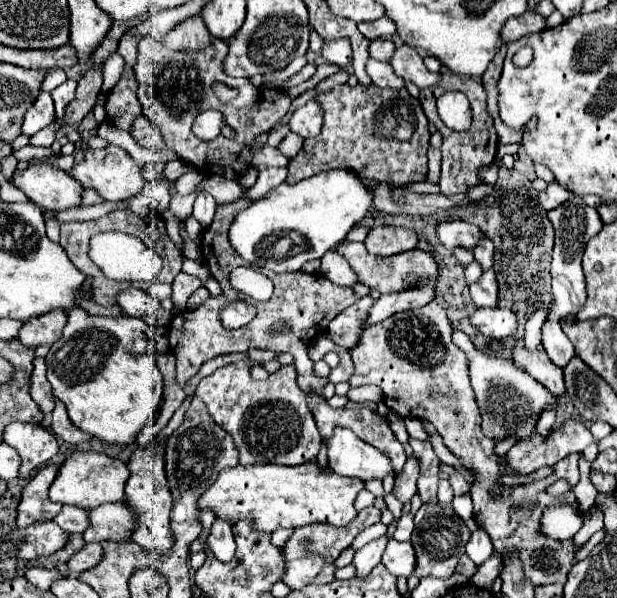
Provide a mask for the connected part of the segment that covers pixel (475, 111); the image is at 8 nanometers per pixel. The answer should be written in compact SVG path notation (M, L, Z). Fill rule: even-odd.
M442 70L442 82L438 86L434 86L434 88L420 90L420 102L422 102L424 114L428 116L430 122L434 122L434 126L438 128L438 132L444 138L444 144L440 148L442 150L442 174L440 174L440 190L442 190L442 194L446 194L446 196L466 194L472 186L484 184L482 178L480 178L480 170L494 162L496 148L498 148L498 136L496 136L496 130L494 130L492 118L486 112L486 92L484 92L482 84L472 80L472 78L462 78L462 76L456 76L456 74L448 72L448 70ZM448 90L464 92L468 96L468 100L470 100L470 106L472 106L472 126L470 126L468 132L452 132L438 118L436 96L442 96Z

